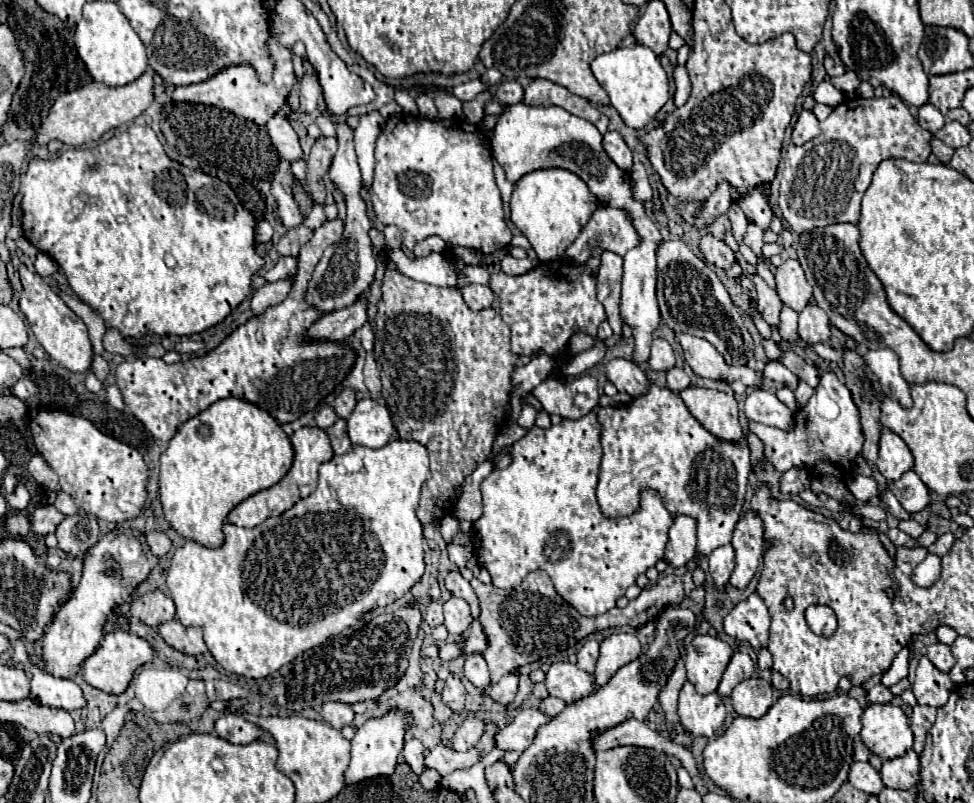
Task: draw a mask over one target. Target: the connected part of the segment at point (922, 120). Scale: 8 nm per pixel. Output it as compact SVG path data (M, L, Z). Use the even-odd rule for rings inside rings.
M924 103L918 113L918 123L922 129L936 133L940 127L944 127L946 121L944 121L944 115L936 107L932 107L932 103Z

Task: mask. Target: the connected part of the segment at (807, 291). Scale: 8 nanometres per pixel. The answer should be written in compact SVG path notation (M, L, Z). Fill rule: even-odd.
M788 259L776 271L776 291L784 305L800 313L812 297L812 285L806 281L804 271L798 261Z

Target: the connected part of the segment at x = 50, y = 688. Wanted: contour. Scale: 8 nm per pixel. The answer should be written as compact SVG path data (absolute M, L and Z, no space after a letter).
M34 669L32 673L32 699L46 707L60 707L66 711L82 709L86 705L80 687L74 681L58 679L48 675L42 669Z

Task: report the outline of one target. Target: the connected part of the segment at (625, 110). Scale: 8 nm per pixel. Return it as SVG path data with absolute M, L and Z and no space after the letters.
M632 45L632 47L618 47L610 53L604 53L594 59L592 73L604 91L610 97L610 103L620 113L624 123L632 129L644 129L648 123L654 121L656 113L668 101L668 77L660 65L660 59L654 55L650 47Z

